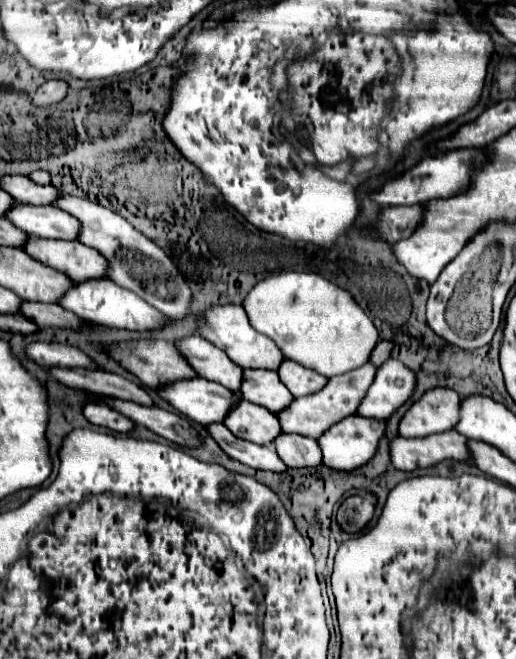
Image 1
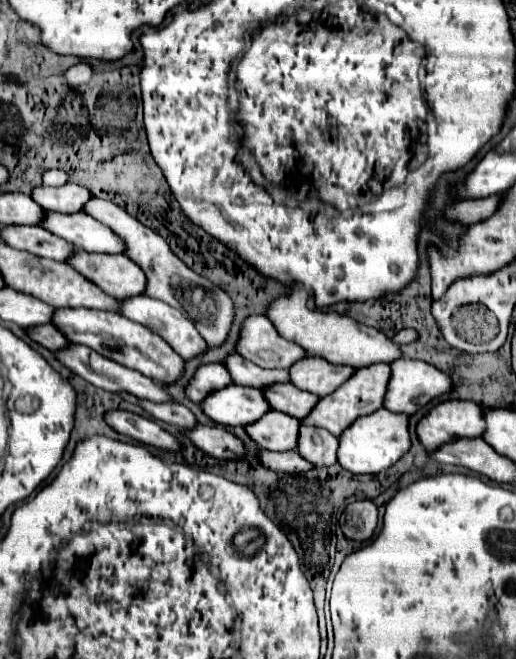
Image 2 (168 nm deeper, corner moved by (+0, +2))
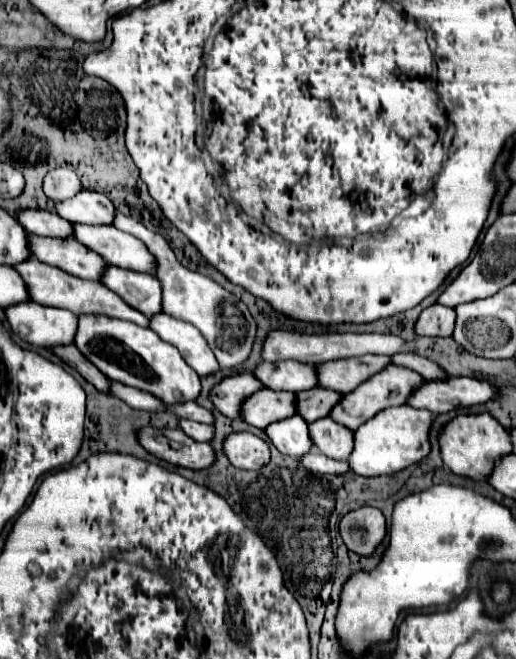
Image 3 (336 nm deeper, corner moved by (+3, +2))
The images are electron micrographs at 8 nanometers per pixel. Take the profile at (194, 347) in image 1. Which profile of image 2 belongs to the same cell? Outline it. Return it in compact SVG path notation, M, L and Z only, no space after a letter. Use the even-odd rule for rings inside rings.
M230 355L224 365L232 373L232 379L236 385L248 385L248 387L258 387L266 389L268 385L276 383L288 383L288 371L286 369L262 369L258 365L252 365L240 355Z

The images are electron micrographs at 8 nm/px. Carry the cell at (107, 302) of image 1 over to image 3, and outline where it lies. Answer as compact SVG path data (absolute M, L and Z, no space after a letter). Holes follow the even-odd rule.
M161 311L149 319L149 329L153 329L163 341L175 345L181 357L187 361L187 365L191 365L201 377L219 369L213 351L209 349L207 341L195 325L175 319L173 315Z

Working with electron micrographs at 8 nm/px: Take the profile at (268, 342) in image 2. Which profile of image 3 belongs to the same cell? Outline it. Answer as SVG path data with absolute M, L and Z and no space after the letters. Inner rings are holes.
M271 329L263 341L261 357L263 361L275 363L275 361L303 361L305 365L317 365L325 363L331 359L343 359L343 357L359 357L367 353L377 353L377 355L393 355L397 351L403 351L405 341L387 333L387 335L377 335L377 333L297 333L297 331L285 331L285 329Z

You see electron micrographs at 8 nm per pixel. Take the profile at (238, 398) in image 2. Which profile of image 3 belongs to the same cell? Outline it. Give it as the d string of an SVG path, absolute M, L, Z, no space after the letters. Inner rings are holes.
M259 389L253 395L249 395L239 407L239 417L245 423L259 429L265 429L275 421L291 417L293 413L295 413L295 393L289 391Z

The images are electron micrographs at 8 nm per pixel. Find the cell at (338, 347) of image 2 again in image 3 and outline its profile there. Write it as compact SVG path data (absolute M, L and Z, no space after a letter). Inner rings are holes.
M411 351L391 355L391 363L393 363L393 365L409 367L409 369L417 371L419 375L423 375L425 379L447 379L447 373L445 373L437 363L433 363L433 361L427 359L427 357L417 355L417 353L411 353Z

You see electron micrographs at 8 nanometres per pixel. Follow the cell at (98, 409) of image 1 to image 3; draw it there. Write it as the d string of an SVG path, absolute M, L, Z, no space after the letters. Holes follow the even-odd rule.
M141 427L135 431L137 441L157 459L189 469L205 469L215 461L215 451L209 443L199 443L181 433L181 429Z

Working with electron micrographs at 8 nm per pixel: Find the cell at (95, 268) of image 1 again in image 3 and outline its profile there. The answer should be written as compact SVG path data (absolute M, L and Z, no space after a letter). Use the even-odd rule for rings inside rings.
M107 265L101 283L115 291L127 305L151 317L161 311L161 285L147 273L137 273L117 265Z

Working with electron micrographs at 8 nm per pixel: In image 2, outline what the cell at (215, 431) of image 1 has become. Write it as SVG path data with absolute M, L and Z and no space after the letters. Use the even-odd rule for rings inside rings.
M262 451L260 461L264 467L274 469L274 471L284 471L284 473L304 473L310 471L314 465L310 461L304 461L298 451Z

